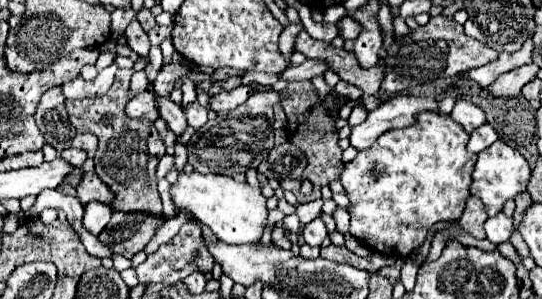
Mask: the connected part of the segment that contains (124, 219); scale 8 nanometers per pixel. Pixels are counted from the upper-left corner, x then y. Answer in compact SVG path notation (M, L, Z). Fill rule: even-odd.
M113 211L113 217L105 231L99 235L99 241L107 245L113 253L131 259L135 253L145 249L145 245L151 241L151 237L163 223L163 215Z

